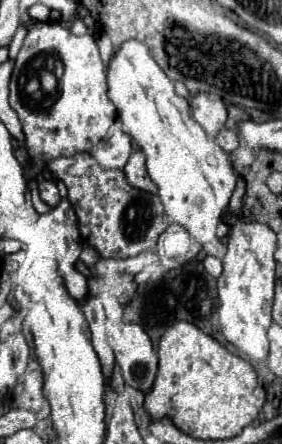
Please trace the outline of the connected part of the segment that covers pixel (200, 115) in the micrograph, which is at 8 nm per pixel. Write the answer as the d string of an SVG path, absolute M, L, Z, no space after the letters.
M195 94L191 100L191 112L193 118L201 124L201 128L209 134L215 136L227 120L227 108L221 100L211 100L205 94Z

